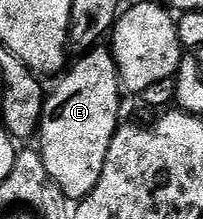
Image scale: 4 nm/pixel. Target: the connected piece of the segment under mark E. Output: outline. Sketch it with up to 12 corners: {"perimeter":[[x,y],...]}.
{"perimeter":[[102,45],[45,96],[40,154],[70,201],[100,181],[124,88]]}

